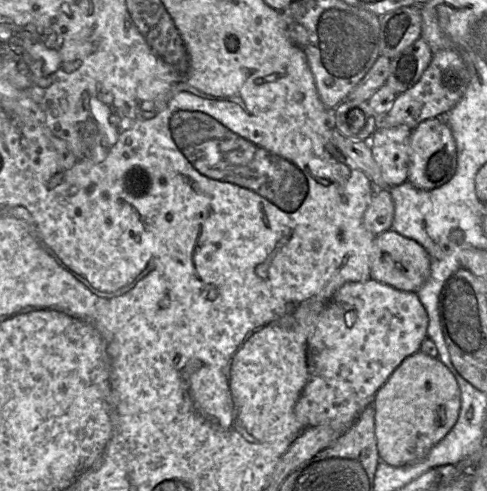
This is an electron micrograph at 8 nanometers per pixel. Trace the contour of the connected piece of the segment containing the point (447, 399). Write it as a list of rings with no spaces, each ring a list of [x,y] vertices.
[[[416,352],[402,361],[376,393],[375,436],[380,461],[394,467],[424,459],[457,422],[460,413],[460,389],[437,357]]]

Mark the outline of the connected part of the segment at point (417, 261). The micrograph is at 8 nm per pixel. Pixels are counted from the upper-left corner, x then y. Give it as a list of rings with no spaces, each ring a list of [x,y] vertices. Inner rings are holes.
[[[393,230],[384,231],[375,237],[370,262],[372,279],[398,290],[416,293],[429,275],[430,258],[419,243]]]

